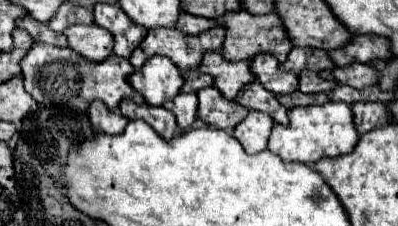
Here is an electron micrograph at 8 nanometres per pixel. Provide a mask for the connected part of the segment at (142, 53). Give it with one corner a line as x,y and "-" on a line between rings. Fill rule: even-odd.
222,24
196,36
186,36
184,32
178,32
176,28
154,28
154,30
148,30
146,38
132,52
130,64
138,70
148,58
160,54
170,58
182,72
194,70
198,68
204,52
220,50
222,42
224,42

